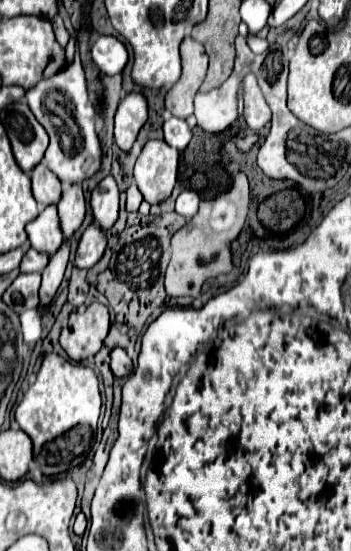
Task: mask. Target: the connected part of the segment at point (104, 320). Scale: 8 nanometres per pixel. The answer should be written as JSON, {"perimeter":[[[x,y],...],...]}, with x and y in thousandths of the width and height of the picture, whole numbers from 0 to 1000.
{"perimeter":[[[259,550],[236,568],[202,568],[191,593],[174,601],[168,623],[202,655],[248,655],[265,648],[305,612],[311,561],[293,550]]]}

